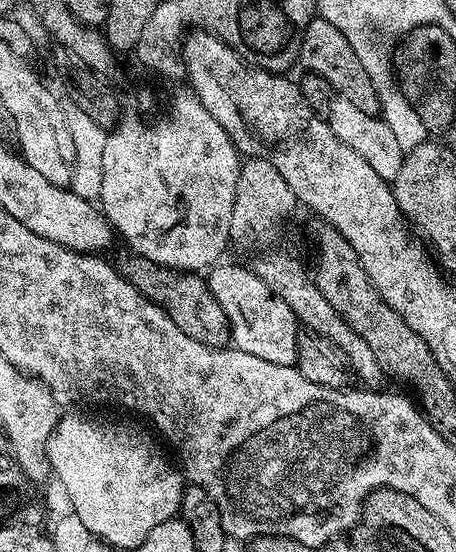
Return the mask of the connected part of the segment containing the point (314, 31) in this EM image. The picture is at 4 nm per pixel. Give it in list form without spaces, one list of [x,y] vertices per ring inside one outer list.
[[[310,17],[309,23],[299,35],[299,62],[305,65],[304,69],[308,73],[318,74],[327,80],[336,97],[351,100],[351,104],[355,104],[355,108],[362,112],[375,115],[382,113],[381,102],[377,99],[378,87],[373,86],[367,72],[363,72],[363,64],[359,64],[359,56],[355,56],[347,36],[327,19]]]

